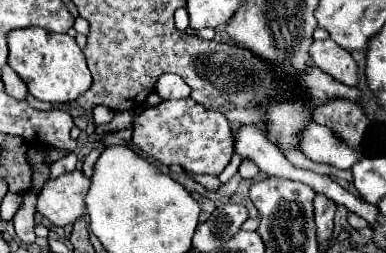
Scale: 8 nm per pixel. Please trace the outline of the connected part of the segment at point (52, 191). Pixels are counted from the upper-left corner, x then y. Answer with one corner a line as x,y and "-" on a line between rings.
82,171
64,173
56,179
48,179
38,193
36,213
44,215
54,225
74,223
76,217
86,213
86,193
90,187
90,179
82,175

